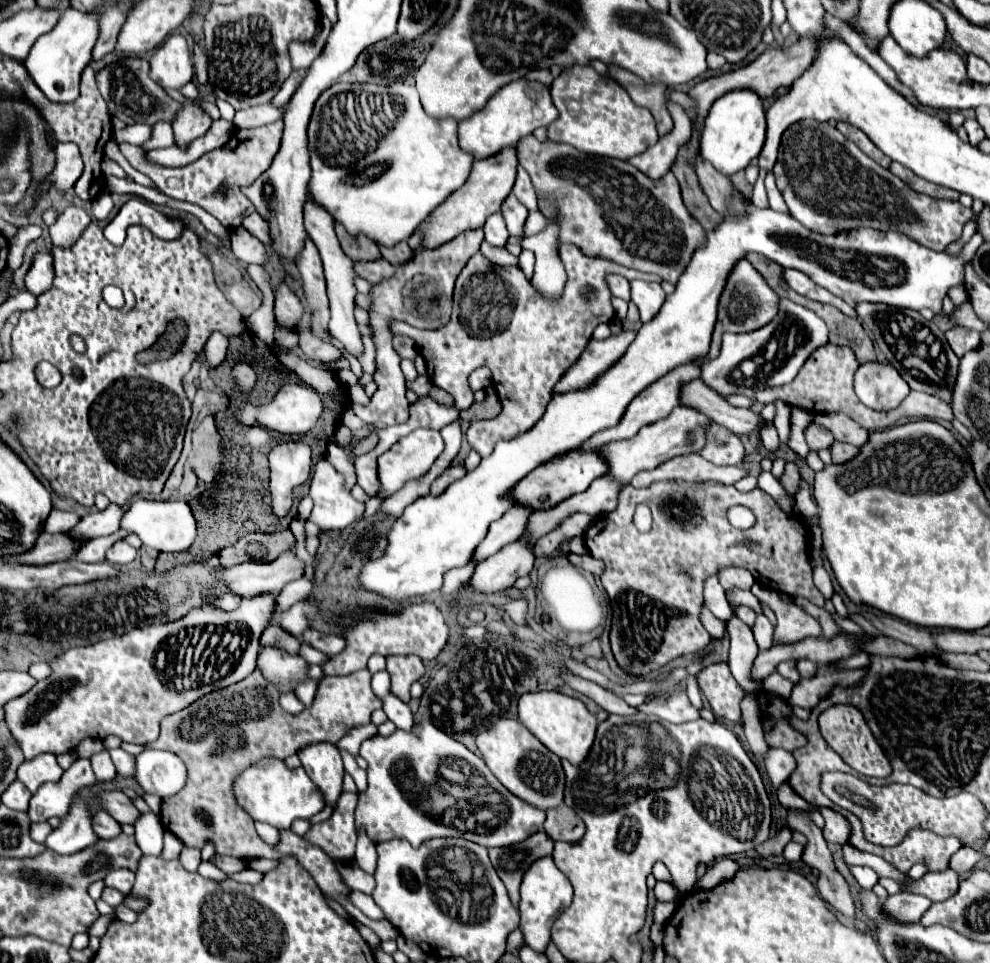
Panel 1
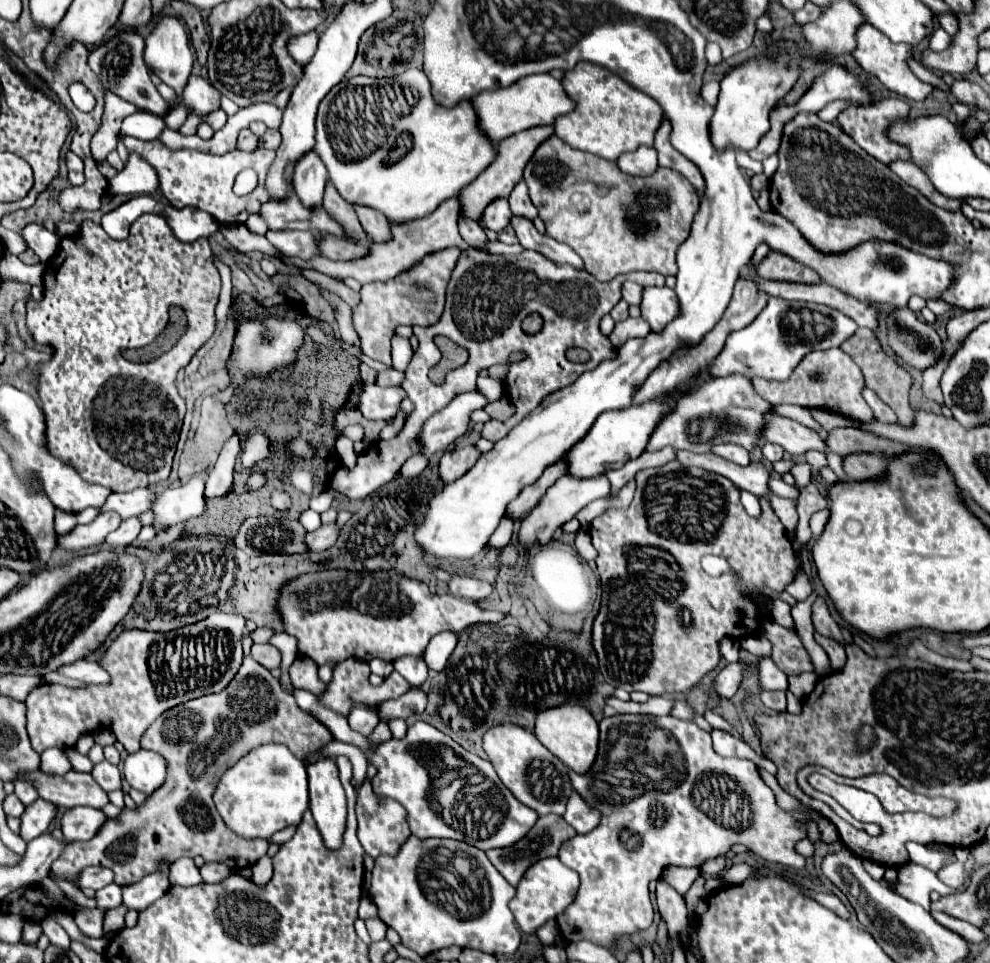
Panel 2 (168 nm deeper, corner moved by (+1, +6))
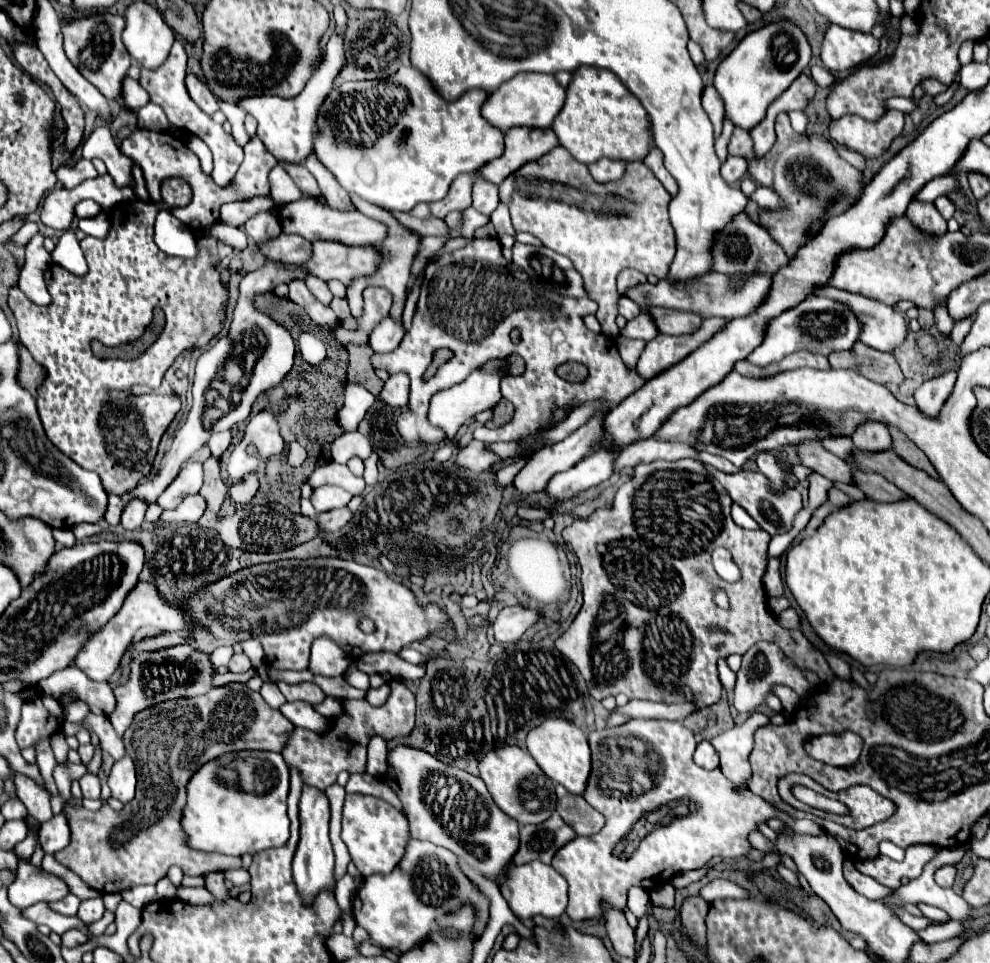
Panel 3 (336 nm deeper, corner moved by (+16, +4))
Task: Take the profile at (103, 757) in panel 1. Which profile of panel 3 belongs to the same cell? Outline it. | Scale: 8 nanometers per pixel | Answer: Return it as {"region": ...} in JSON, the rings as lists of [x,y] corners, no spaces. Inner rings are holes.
{"region":[[[84,774],[84,778],[80,778],[80,786],[84,798],[100,798],[100,778],[96,774]]]}

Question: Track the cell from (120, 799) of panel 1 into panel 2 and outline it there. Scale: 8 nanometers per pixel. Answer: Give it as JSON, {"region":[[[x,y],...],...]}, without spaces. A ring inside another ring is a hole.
{"region":[[[71,770],[65,776],[47,776],[45,772],[25,772],[23,780],[35,784],[39,798],[55,804],[57,808],[75,808],[75,806],[91,806],[103,808],[109,804],[107,792],[95,784],[95,780],[85,774]]]}

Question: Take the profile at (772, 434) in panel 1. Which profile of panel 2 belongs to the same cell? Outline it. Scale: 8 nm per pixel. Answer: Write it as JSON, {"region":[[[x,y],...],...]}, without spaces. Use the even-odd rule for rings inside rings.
{"region":[[[767,442],[767,444],[763,446],[763,456],[765,456],[769,462],[781,460],[781,458],[783,458],[783,454],[785,454],[785,452],[783,452],[783,448],[779,448],[777,444],[769,444],[769,442]]]}

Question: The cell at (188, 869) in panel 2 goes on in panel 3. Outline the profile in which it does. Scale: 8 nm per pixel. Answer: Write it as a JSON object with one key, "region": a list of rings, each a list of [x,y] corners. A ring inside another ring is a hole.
{"region":[[[164,876],[164,878],[160,878],[160,882],[156,882],[156,892],[158,892],[158,898],[174,898],[176,886]]]}

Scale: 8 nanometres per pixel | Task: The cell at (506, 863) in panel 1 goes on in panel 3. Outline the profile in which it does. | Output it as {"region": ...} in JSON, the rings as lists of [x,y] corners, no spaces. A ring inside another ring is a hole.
{"region":[[[552,814],[542,824],[522,824],[520,848],[514,854],[510,866],[520,866],[536,858],[550,864],[556,850],[560,850],[574,836],[574,830],[568,824],[564,824],[564,820],[558,814]]]}

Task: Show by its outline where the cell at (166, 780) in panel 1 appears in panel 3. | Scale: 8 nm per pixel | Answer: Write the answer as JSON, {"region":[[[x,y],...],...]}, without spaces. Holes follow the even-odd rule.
{"region":[[[124,756],[118,762],[114,762],[112,772],[108,776],[108,786],[112,790],[112,796],[118,798],[120,802],[130,802],[134,798],[134,790],[136,790],[136,768],[132,758]]]}

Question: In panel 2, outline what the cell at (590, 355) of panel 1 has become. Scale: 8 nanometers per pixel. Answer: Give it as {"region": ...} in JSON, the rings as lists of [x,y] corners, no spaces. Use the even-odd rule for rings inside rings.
{"region":[[[627,318],[619,324],[615,324],[615,330],[611,332],[609,340],[613,342],[615,348],[619,348],[625,340],[633,338],[633,336],[647,336],[647,332],[651,332],[649,324],[643,320],[643,318]]]}

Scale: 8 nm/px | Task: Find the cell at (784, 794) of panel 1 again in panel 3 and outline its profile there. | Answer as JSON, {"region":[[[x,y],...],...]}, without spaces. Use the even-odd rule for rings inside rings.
{"region":[[[702,740],[702,742],[698,744],[696,752],[694,752],[694,762],[696,762],[700,768],[712,770],[712,768],[718,766],[718,762],[720,762],[720,754],[718,754],[718,750],[716,750],[710,742]]]}

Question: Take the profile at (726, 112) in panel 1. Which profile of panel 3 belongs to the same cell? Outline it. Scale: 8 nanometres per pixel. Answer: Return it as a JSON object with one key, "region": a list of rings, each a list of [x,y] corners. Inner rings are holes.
{"region":[[[786,20],[768,24],[756,32],[750,32],[716,68],[714,88],[718,90],[726,118],[750,132],[756,124],[760,124],[766,116],[766,108],[772,100],[776,100],[808,66],[810,62],[810,46],[806,36],[796,24]]]}

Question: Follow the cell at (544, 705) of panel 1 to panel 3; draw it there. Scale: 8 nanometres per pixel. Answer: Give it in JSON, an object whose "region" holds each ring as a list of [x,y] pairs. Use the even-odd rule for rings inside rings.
{"region":[[[550,718],[542,722],[540,726],[528,732],[526,748],[548,778],[562,784],[572,794],[584,792],[588,770],[590,770],[590,748],[586,734],[574,722],[568,722],[564,718]]]}

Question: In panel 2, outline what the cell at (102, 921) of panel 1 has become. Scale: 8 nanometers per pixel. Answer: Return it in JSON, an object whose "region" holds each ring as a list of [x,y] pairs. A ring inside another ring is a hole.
{"region":[[[159,870],[155,874],[149,874],[141,882],[125,886],[123,888],[123,904],[131,910],[141,912],[147,906],[151,906],[155,900],[159,900],[167,892],[167,888],[169,888],[167,872]]]}

